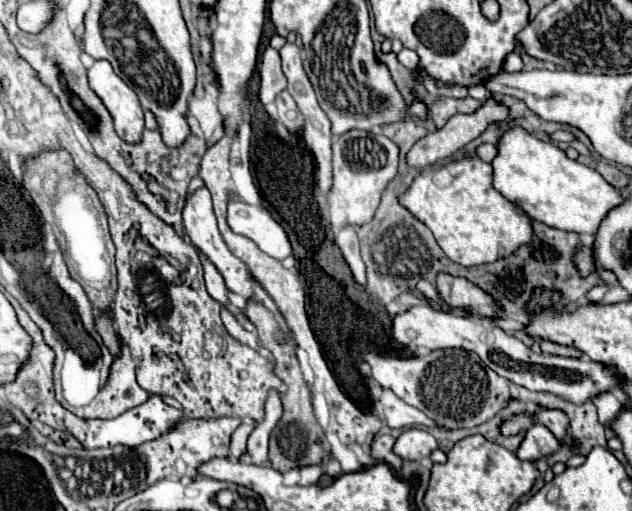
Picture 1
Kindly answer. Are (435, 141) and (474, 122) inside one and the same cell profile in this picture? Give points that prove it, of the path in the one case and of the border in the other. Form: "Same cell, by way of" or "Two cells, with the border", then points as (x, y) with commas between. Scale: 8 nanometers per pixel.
Same cell, by way of (453, 134)

